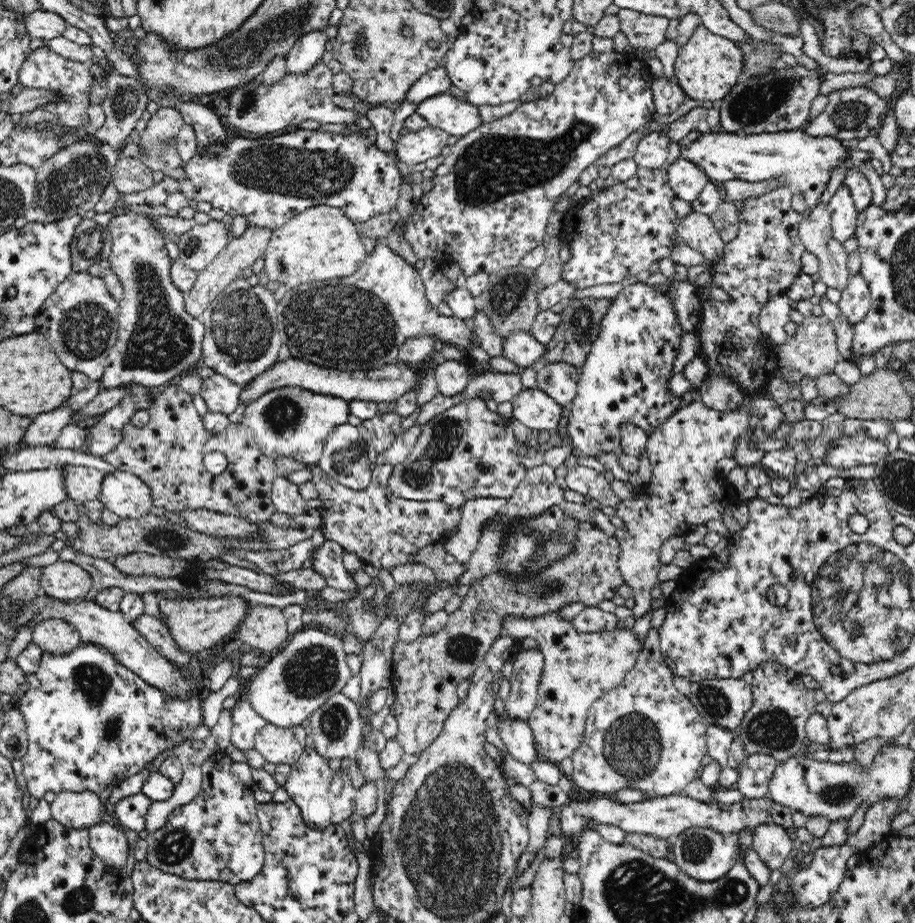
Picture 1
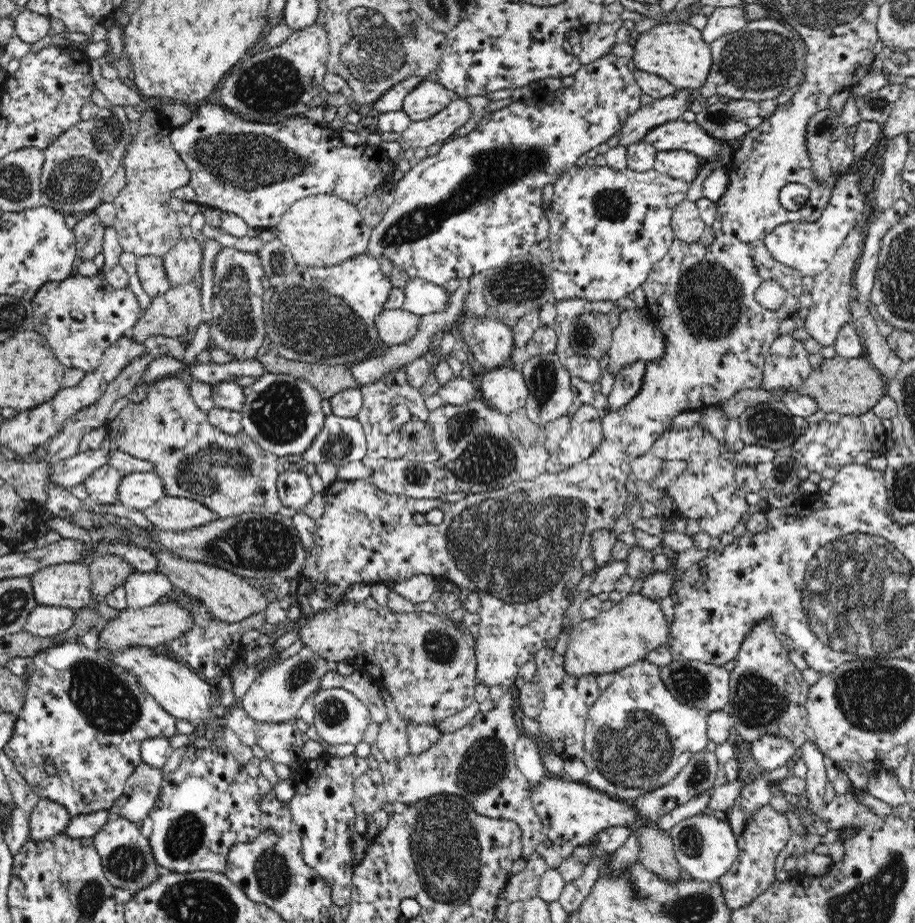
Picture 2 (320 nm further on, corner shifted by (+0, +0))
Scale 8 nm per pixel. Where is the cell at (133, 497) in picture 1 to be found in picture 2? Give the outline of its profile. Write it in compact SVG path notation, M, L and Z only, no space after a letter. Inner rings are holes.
M155 471L126 475L118 485L119 501L133 510L144 510L165 495L162 479Z

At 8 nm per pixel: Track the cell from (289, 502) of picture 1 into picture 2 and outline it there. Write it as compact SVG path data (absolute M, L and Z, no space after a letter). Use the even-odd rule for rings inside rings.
M289 470L282 472L277 478L278 494L284 506L290 506L300 511L314 495L310 487L308 474L303 470Z

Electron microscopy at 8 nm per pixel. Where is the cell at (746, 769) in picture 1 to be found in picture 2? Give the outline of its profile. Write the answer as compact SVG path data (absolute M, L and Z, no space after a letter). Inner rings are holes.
M764 734L749 745L756 762L768 773L785 766L786 762L796 754L796 746L781 734Z

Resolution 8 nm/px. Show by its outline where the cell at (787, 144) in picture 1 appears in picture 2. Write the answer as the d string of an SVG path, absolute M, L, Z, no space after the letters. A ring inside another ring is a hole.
M681 119L664 122L654 126L642 136L642 140L658 151L686 150L696 154L702 162L717 160L724 166L732 159L735 150L724 141L716 141L706 134L696 121Z

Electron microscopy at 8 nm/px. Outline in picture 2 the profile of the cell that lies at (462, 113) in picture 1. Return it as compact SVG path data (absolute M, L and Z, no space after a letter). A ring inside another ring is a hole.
M424 78L414 90L410 90L410 94L406 94L402 110L412 121L426 120L448 106L453 95L440 83Z

